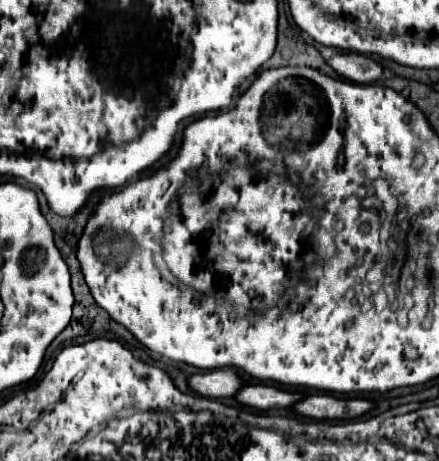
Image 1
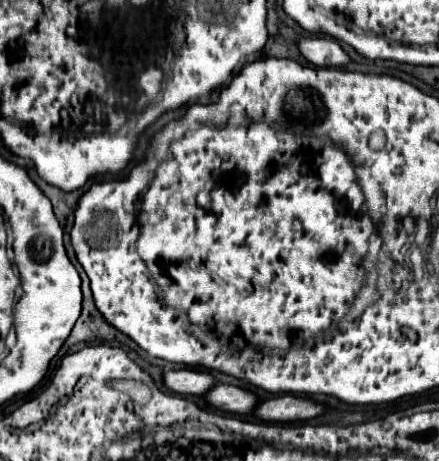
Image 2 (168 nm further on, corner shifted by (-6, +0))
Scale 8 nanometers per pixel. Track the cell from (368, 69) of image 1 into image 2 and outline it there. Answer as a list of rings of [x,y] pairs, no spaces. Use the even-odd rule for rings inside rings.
[[[300,39],[298,43],[302,55],[318,67],[346,67],[350,57],[346,51],[332,39]]]

